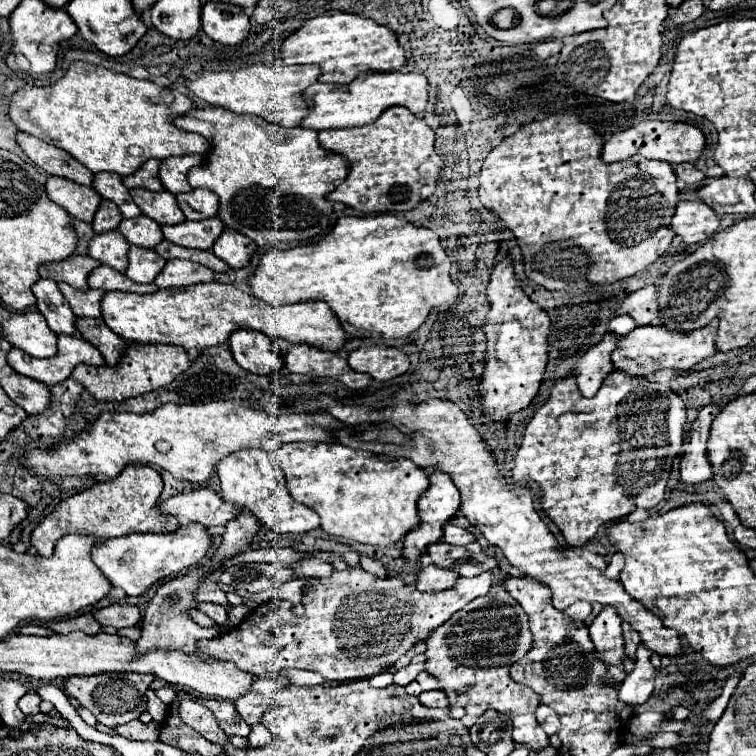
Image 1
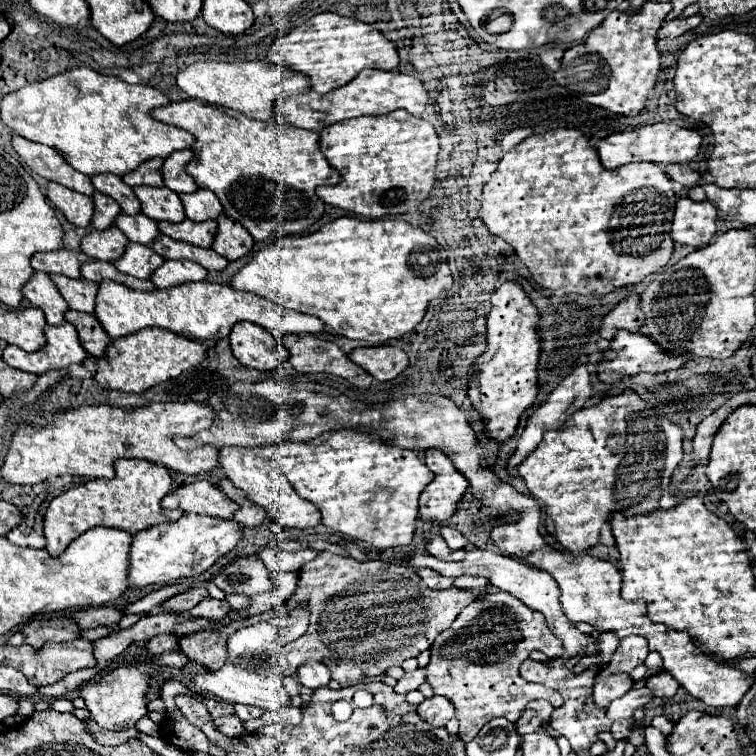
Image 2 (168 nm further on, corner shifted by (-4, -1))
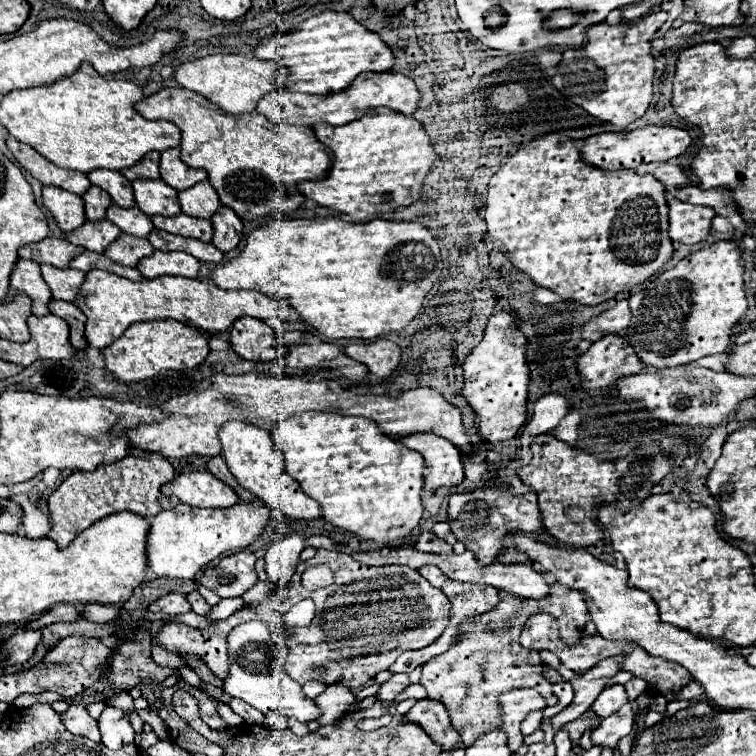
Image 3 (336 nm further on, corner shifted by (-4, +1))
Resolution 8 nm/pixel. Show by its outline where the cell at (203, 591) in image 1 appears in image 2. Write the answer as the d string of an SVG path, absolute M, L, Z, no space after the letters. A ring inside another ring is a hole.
M191 587L179 595L173 595L171 599L167 599L167 603L161 605L161 611L175 611L179 613L189 613L201 599L209 597L205 587Z

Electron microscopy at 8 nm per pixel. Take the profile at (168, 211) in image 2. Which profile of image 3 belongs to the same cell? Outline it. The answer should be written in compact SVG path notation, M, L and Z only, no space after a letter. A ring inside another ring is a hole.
M139 179L133 181L137 207L145 215L163 215L163 217L175 217L181 213L181 205L177 201L177 191L169 187L163 179Z

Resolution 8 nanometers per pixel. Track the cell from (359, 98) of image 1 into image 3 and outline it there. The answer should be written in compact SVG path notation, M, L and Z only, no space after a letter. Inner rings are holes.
M383 71L383 73L361 73L343 93L335 95L309 95L309 93L295 93L277 89L273 93L267 93L259 105L257 113L265 115L273 123L289 123L289 125L317 125L317 123L329 123L329 125L347 125L349 121L359 119L365 111L375 107L389 107L393 111L399 111L403 115L413 115L417 105L421 101L421 93L415 87L415 81L411 77Z

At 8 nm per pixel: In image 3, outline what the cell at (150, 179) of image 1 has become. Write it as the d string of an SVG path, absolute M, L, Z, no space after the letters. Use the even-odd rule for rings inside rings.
M151 151L147 153L139 163L135 163L133 167L127 167L121 171L121 175L125 175L129 181L137 181L137 179L159 179L159 151Z

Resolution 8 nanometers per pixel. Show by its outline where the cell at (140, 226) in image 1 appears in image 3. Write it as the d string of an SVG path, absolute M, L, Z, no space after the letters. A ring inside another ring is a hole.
M111 205L107 209L107 219L111 223L115 223L123 233L129 233L135 237L149 237L149 233L153 231L151 219L143 211L139 211L137 207L123 209L123 207Z

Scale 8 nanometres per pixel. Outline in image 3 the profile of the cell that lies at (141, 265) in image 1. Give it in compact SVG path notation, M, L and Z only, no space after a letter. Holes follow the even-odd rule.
M121 233L115 243L111 243L107 249L105 249L105 255L119 263L119 265L127 265L127 267L137 267L137 263L143 259L143 257L149 257L153 255L155 249L149 245L147 239L141 239L141 237L135 237L135 235L127 235L127 233Z

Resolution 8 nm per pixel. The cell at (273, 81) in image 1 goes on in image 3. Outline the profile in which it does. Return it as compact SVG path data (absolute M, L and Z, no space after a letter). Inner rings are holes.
M209 55L203 59L183 63L175 71L175 81L181 87L207 97L223 111L241 115L241 113L253 113L259 99L265 93L271 93L277 89L275 81L279 73L281 73L281 65L277 65L275 61L263 61L255 57L249 59L245 55Z

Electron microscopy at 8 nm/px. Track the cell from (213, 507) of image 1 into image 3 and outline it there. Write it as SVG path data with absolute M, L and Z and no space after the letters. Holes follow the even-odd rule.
M193 471L193 473L183 473L177 475L171 483L163 485L161 493L165 497L179 497L181 503L195 505L195 507L233 507L239 499L231 487L227 487L223 481L215 479L209 471Z

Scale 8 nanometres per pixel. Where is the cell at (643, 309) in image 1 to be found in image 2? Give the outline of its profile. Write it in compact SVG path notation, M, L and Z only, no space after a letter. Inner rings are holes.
M629 295L613 311L609 311L609 315L605 315L605 319L601 321L599 335L603 339L611 339L615 335L615 331L619 331L619 329L635 333L635 331L639 331L643 321L645 321L645 315L639 307L637 295Z

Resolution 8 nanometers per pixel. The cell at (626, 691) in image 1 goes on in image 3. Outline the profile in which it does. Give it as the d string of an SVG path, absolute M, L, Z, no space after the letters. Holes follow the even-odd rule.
M625 703L617 713L605 717L597 729L593 729L591 739L595 745L617 747L617 741L633 731L633 709L631 703Z

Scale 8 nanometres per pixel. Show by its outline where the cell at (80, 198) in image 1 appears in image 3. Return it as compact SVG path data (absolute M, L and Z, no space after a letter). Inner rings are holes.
M43 187L43 203L57 219L57 225L69 233L77 227L81 227L85 219L83 199L75 193L69 193L59 187Z

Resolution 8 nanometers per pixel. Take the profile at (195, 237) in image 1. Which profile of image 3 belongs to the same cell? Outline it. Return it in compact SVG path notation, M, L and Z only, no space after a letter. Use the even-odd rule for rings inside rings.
M179 213L177 217L155 215L155 217L151 217L151 221L157 229L167 231L167 233L175 233L175 235L181 235L181 237L193 237L193 239L199 239L199 241L205 241L205 243L209 243L211 237L213 237L211 221L189 217L185 213Z

